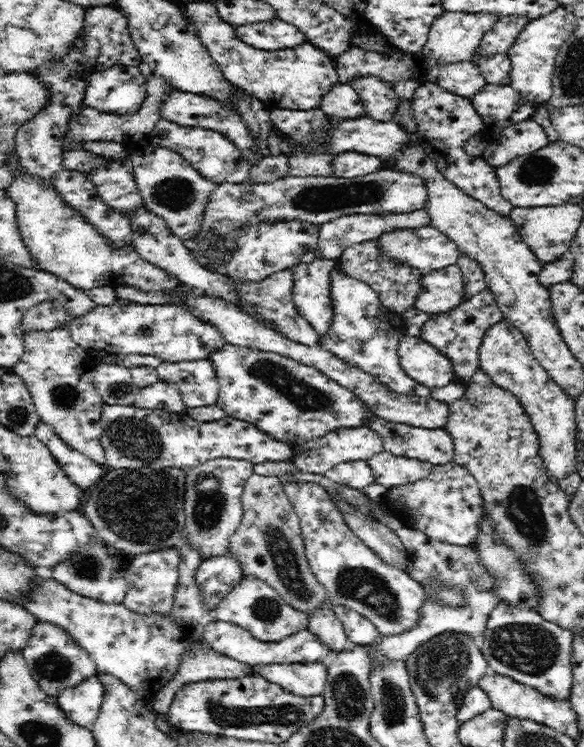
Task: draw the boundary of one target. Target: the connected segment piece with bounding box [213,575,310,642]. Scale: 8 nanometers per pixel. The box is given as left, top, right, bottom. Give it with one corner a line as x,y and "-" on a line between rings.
246,575
213,609
215,619
245,628
255,639
274,642
308,627
309,617
290,606
280,593
256,575

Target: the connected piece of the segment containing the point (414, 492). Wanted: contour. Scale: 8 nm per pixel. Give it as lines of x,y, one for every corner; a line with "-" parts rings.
452,461
436,465
428,476
420,480
390,486
385,493
383,505
402,522
414,526
432,539
469,546
477,534
476,526
483,508
483,497
470,471

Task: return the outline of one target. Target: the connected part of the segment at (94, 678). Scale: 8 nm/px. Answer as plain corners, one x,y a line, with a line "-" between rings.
96,672
78,682
76,686
65,688
57,701
72,722
89,728
100,714
105,692
101,675

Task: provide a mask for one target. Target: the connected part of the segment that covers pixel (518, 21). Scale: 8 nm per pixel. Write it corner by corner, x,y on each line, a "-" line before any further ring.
518,14
501,16
498,22
483,36
478,50
490,55
507,53
510,45
514,44
530,21
528,16

